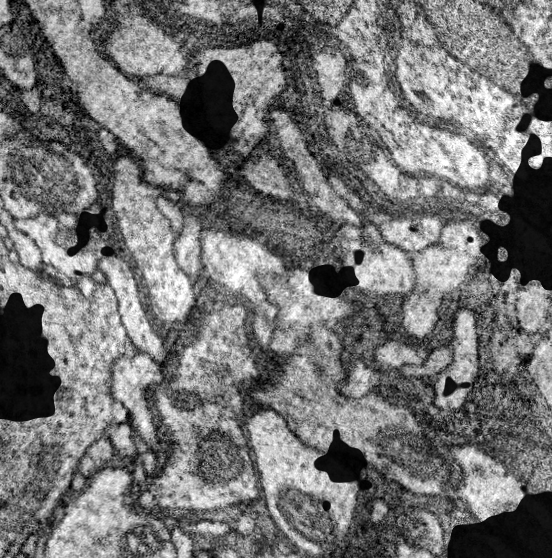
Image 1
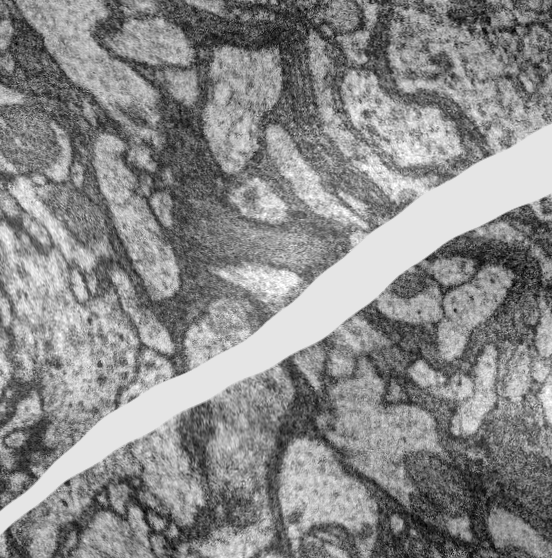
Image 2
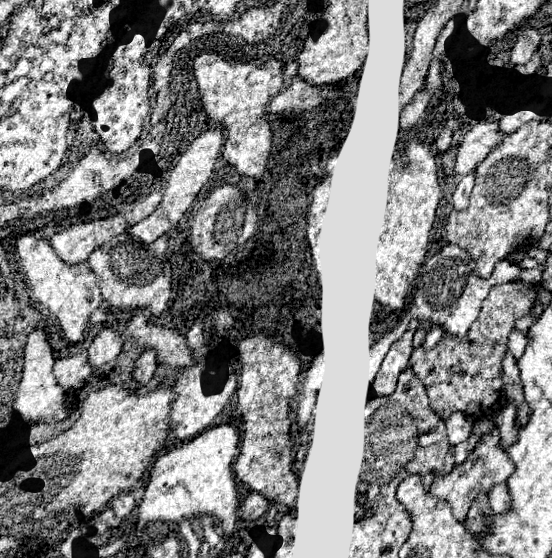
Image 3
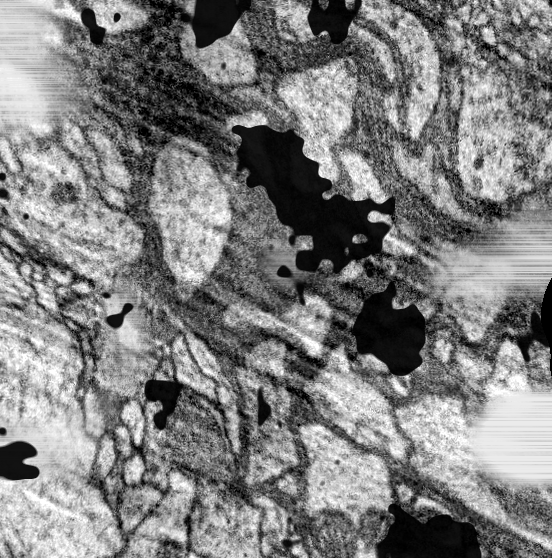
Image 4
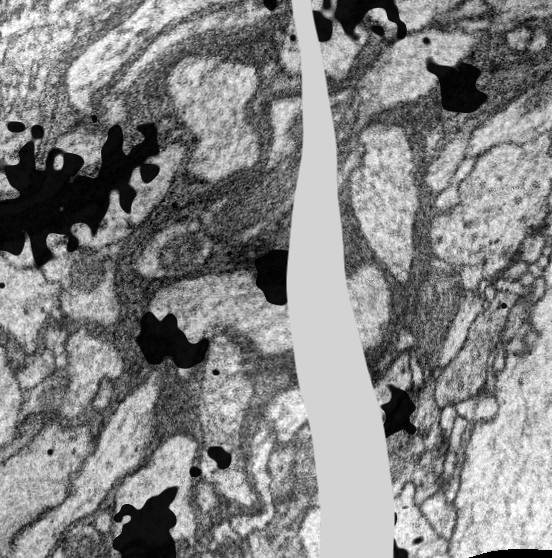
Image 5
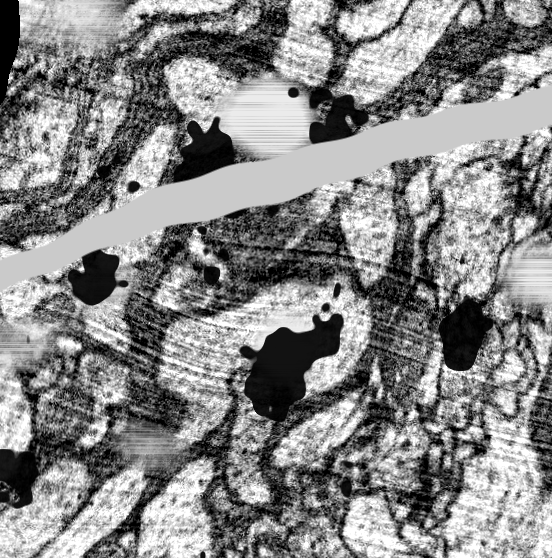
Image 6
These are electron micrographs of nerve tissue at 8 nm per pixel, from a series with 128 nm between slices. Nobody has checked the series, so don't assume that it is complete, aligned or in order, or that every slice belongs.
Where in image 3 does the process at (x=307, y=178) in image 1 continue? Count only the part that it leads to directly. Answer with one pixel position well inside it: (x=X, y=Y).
(x=186, y=179)

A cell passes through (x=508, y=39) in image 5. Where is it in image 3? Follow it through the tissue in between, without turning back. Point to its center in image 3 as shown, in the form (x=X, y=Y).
(x=529, y=39)

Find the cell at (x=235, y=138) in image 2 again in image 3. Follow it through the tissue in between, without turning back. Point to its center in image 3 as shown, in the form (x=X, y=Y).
(x=236, y=95)

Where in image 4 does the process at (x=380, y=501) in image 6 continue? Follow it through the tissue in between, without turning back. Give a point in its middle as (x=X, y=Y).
(x=154, y=553)

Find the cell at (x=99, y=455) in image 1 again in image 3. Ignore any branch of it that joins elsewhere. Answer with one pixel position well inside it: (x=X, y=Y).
(x=482, y=470)

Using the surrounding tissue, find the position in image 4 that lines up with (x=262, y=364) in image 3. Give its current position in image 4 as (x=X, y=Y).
(x=254, y=359)

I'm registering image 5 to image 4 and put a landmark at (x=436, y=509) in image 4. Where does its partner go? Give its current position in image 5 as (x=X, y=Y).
(x=81, y=537)

